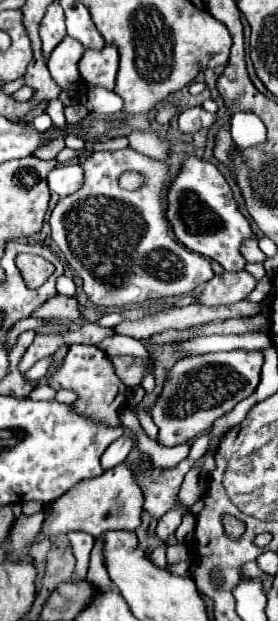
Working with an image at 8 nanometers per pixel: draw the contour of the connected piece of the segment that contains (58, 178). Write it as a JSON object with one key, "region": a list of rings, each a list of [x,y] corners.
{"region":[[[63,164],[55,166],[49,172],[49,188],[51,192],[57,192],[61,198],[75,194],[83,186],[83,168],[81,164]]]}

